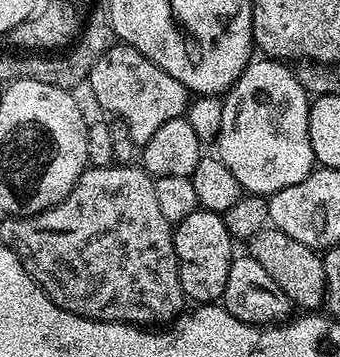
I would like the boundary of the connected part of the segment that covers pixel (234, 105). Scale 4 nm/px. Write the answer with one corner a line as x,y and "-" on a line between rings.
279,59
252,60
223,97
217,156
225,163
225,167
229,167
239,186
251,195
270,195
285,187
293,187
293,183
301,183
301,179
309,176
317,165
311,142
309,94
295,78
295,69
287,65
290,64

